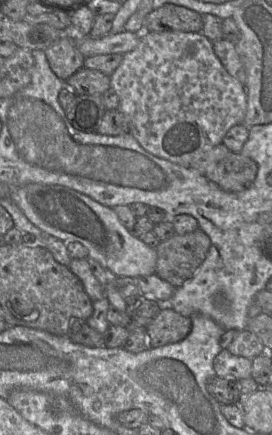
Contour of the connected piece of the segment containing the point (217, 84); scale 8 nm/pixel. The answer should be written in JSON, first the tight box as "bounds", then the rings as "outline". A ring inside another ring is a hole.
{"bounds":[110,32,247,168],"outline":[[[142,32],[139,35],[137,47],[123,55],[121,64],[110,76],[110,88],[118,95],[119,110],[127,118],[129,132],[136,138],[139,144],[151,154],[187,168],[195,158],[198,158],[204,152],[221,144],[224,136],[232,126],[242,124],[247,109],[247,92],[245,85],[241,84],[236,78],[228,73],[214,52],[213,42],[202,32]]]}

